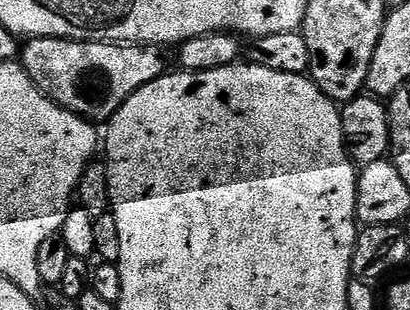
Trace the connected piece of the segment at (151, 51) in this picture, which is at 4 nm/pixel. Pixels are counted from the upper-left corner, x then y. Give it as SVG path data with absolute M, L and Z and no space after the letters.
M33 36L21 48L21 63L32 82L53 103L92 121L103 122L141 86L166 71L164 47L131 41L81 41Z

